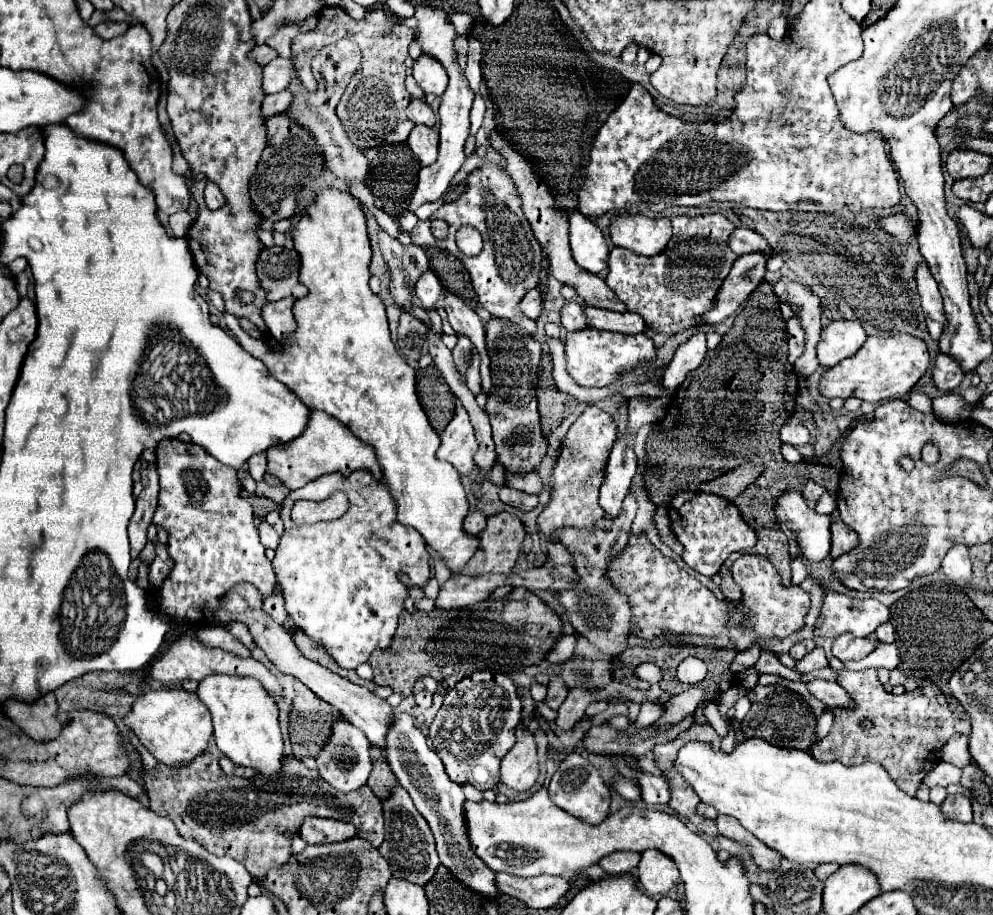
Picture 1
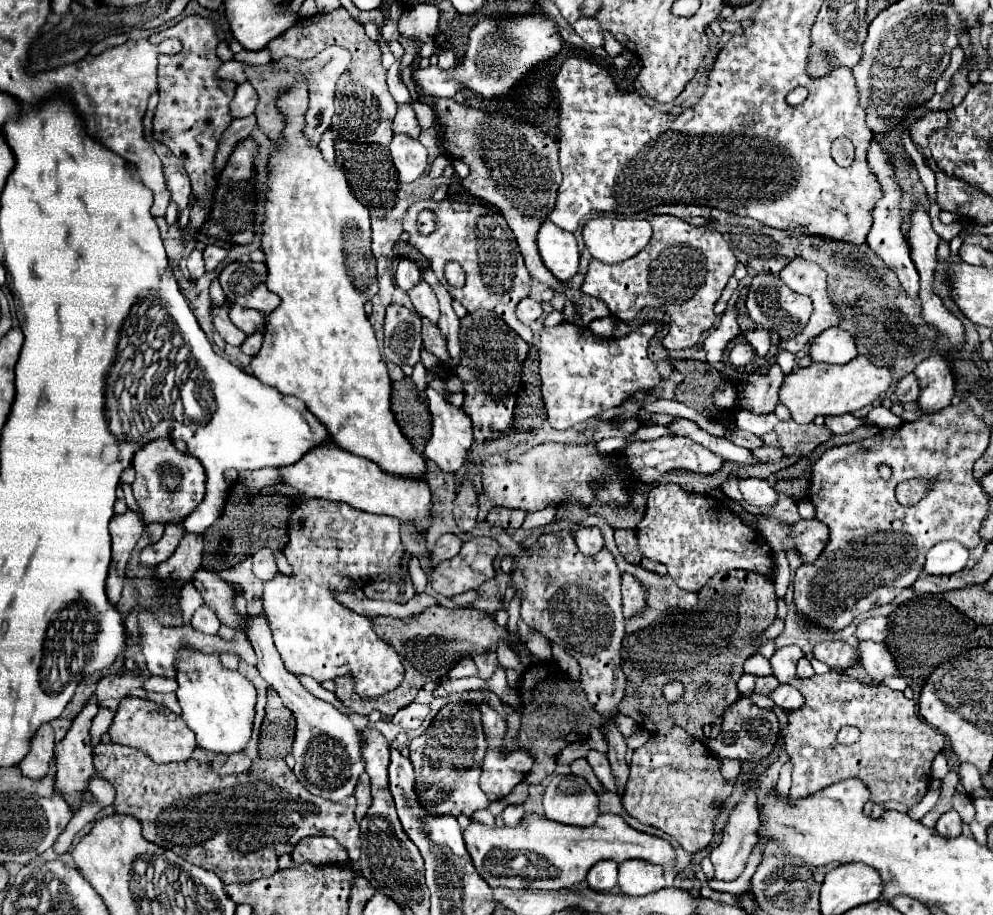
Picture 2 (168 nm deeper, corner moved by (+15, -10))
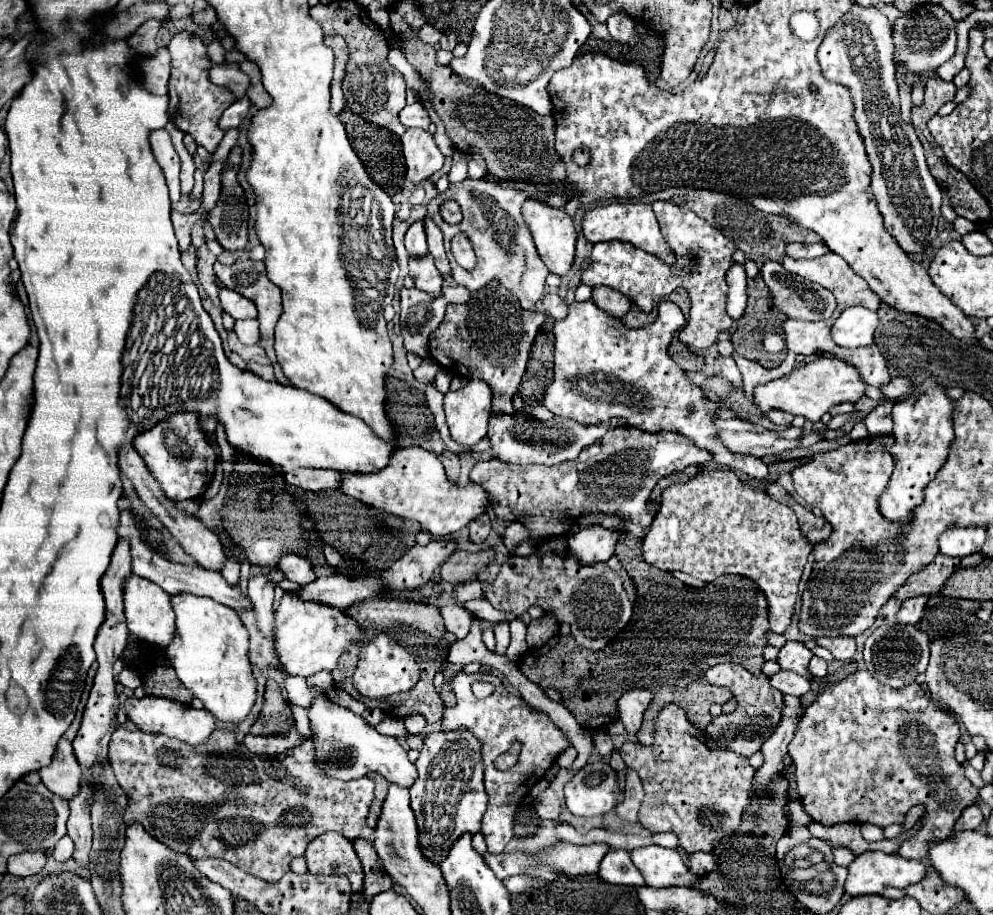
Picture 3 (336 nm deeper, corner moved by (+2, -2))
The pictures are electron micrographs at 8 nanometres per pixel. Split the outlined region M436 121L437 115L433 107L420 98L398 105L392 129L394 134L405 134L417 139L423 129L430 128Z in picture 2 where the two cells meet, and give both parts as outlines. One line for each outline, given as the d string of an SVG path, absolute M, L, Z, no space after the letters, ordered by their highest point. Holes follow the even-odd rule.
M421 98L416 101L413 100L411 101L411 106L414 108L415 117L417 117L422 130L430 128L437 121L435 110L433 110L433 107L426 100L422 100Z
M411 103L398 105L395 119L392 122L394 134L405 134L414 139L419 138L422 129L413 109Z

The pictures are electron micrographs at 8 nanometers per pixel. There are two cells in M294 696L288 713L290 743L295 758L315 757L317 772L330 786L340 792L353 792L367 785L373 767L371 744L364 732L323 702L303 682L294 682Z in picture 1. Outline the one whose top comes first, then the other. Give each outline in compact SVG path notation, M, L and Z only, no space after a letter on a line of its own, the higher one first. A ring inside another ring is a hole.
M294 682L294 696L288 713L290 743L295 758L315 757L328 740L339 713L323 702L303 682Z
M337 715L329 732L328 740L315 756L317 772L330 786L340 792L353 792L367 785L373 761L370 754L371 744L364 732L353 726L349 720Z

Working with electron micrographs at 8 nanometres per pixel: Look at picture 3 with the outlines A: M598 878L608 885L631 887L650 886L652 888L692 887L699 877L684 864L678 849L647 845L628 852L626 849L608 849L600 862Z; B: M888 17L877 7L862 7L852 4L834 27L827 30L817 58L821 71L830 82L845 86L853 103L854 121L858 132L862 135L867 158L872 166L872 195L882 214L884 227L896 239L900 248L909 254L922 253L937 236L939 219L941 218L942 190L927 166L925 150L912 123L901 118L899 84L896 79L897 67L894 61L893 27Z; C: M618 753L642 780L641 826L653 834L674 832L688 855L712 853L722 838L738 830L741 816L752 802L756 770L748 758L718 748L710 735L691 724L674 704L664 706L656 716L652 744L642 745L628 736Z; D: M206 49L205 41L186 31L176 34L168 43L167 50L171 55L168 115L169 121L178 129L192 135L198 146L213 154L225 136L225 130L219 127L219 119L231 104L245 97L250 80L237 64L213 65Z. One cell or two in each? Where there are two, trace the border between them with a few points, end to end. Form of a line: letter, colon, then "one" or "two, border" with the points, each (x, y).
A: two, border (630, 852), (631, 862), (647, 884)
B: one
C: one
D: two, border (213, 65), (208, 70), (208, 78), (216, 85), (226, 87), (235, 100)

